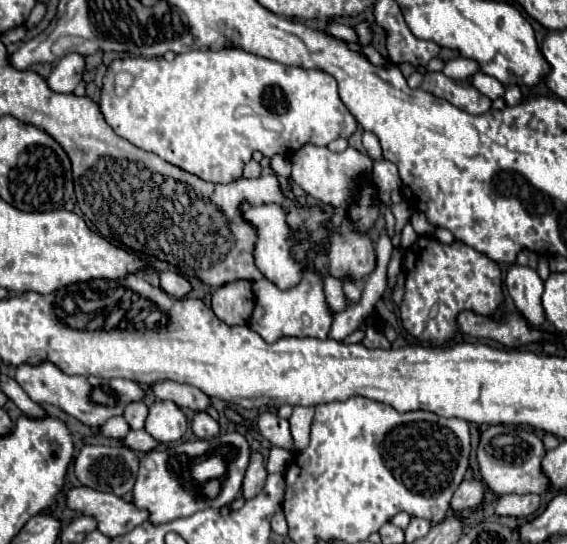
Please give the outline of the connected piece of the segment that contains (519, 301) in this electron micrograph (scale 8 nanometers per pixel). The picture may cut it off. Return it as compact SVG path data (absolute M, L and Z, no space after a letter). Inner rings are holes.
M513 265L505 275L505 285L515 301L515 307L523 313L523 317L531 325L539 327L545 321L545 311L541 305L543 281L539 279L537 271L531 267Z

